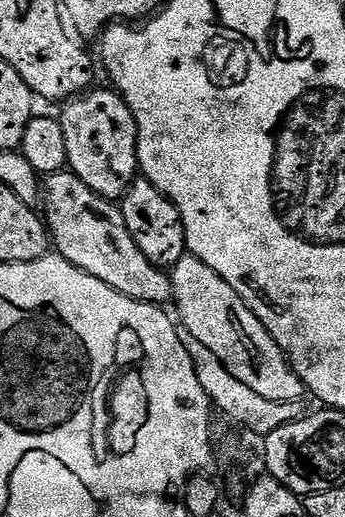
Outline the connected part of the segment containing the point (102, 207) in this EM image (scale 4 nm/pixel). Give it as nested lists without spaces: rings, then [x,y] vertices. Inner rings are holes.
[[[65,169],[58,174],[45,175],[45,206],[46,229],[50,232],[52,246],[58,257],[96,276],[96,280],[104,280],[108,288],[132,300],[165,307],[173,299],[174,285],[170,282],[170,274],[152,264],[152,260],[148,260],[148,256],[136,248],[136,240],[132,240],[128,224],[124,224],[122,208],[117,201],[92,192],[84,180]]]

